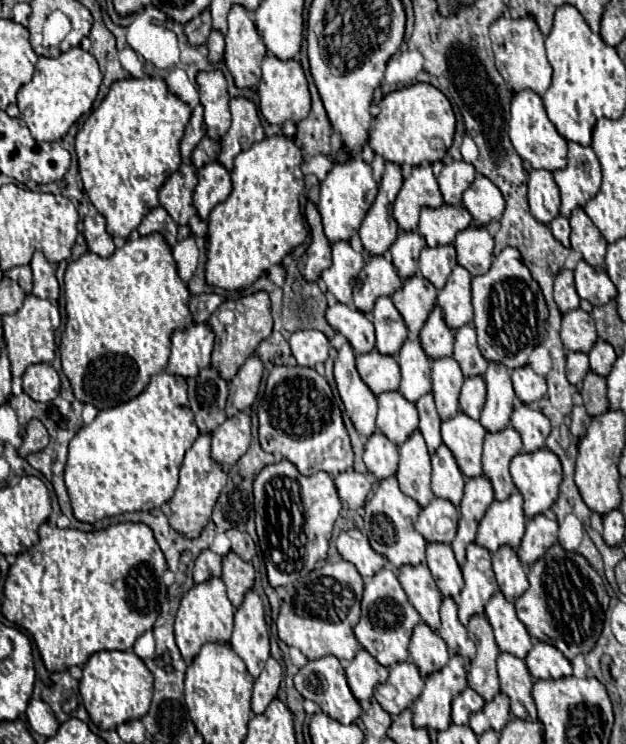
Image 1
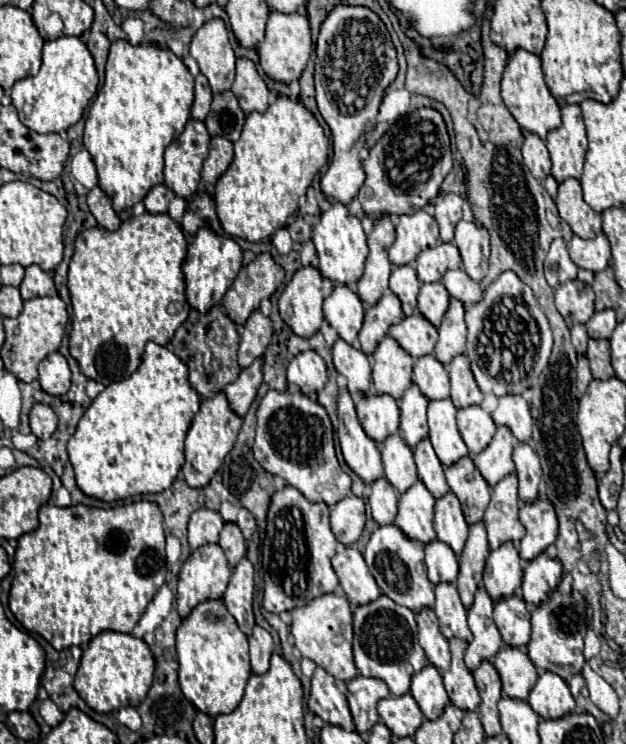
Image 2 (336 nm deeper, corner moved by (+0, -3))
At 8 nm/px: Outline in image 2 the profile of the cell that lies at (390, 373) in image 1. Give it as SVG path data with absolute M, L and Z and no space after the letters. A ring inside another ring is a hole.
M359 396L357 416L365 434L375 442L383 444L387 436L399 432L399 408L391 396Z

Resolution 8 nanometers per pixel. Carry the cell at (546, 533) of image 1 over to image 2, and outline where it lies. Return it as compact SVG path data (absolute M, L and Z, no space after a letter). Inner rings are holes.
M539 554L525 566L521 586L523 600L535 608L539 606L539 602L543 602L543 598L547 598L547 594L551 594L551 590L559 586L559 582L561 582L559 560L549 558L547 554Z

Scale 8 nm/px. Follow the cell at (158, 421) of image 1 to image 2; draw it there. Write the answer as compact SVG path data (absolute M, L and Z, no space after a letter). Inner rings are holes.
M149 342L141 354L141 364L129 378L111 382L85 410L75 434L67 442L69 460L75 468L77 486L93 498L105 502L125 500L137 494L155 494L167 490L179 476L185 462L183 440L193 416L199 412L201 398L187 378L187 364L167 346Z

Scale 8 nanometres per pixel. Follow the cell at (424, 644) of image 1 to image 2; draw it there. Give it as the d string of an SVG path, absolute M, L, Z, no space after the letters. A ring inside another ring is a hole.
M427 664L421 672L413 674L411 696L415 698L415 702L419 704L419 708L427 720L439 718L439 714L443 714L443 710L449 702L449 696L443 686L443 678L441 678L439 670L431 664Z

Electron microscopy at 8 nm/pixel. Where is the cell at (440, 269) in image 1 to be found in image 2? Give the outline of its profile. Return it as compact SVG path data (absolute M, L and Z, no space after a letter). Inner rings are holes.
M443 282L433 284L421 284L419 292L419 314L427 318L435 328L441 326L441 320L449 306L449 294L443 286Z

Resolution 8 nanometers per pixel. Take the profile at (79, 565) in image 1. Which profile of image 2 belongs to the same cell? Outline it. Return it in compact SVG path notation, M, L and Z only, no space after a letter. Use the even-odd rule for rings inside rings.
M147 500L113 508L89 508L83 504L59 508L55 504L43 504L39 522L39 528L23 534L17 544L9 592L13 616L25 630L41 634L55 650L85 646L105 630L129 634L167 576L165 530L159 506Z

